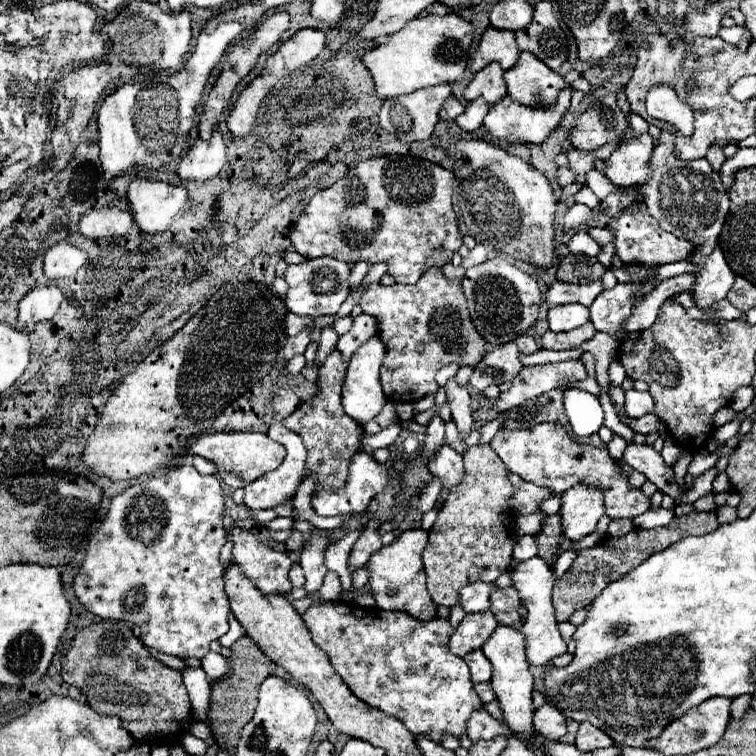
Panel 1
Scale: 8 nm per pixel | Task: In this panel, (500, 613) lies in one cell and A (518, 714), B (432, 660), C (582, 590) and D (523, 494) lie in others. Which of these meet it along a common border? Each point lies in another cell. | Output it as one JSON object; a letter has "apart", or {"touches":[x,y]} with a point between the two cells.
{"A":{"touches":[509,626]},"B":"apart","C":"apart","D":"apart"}

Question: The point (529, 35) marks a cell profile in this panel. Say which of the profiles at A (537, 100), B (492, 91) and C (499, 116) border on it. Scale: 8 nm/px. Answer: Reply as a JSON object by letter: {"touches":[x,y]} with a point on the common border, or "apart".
{"A":{"touches":[539,59]},"B":"apart","C":"apart"}

